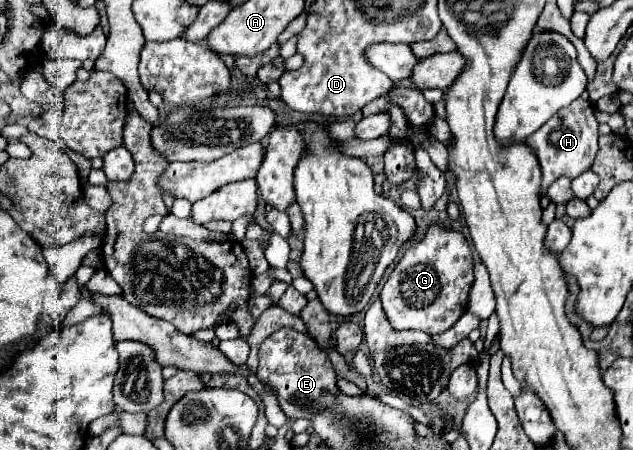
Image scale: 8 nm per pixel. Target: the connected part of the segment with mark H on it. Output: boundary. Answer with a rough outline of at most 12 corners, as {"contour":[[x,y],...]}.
{"contour":[[575,99],[527,139],[541,197],[591,169],[597,119]]}

